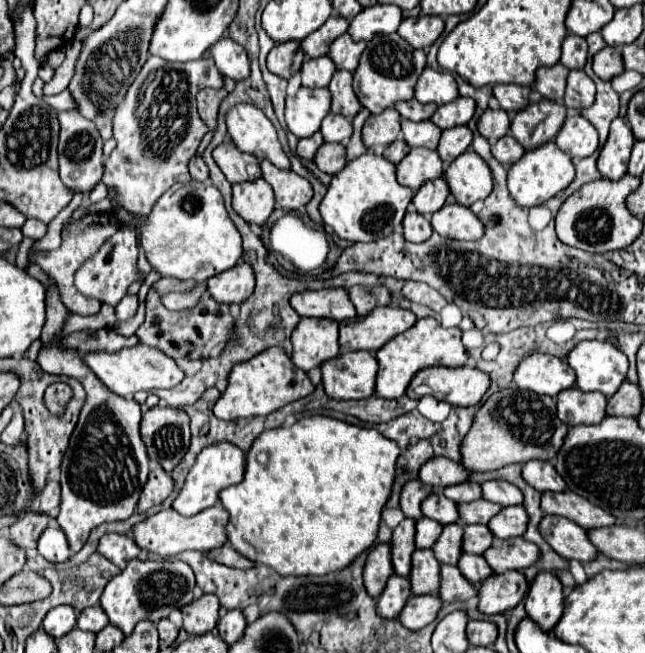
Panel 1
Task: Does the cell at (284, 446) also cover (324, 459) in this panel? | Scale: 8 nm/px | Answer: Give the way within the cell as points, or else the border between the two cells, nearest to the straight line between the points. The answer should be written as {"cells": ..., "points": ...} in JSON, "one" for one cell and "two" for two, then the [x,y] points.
{"cells":"one","points":[[301,456]]}

